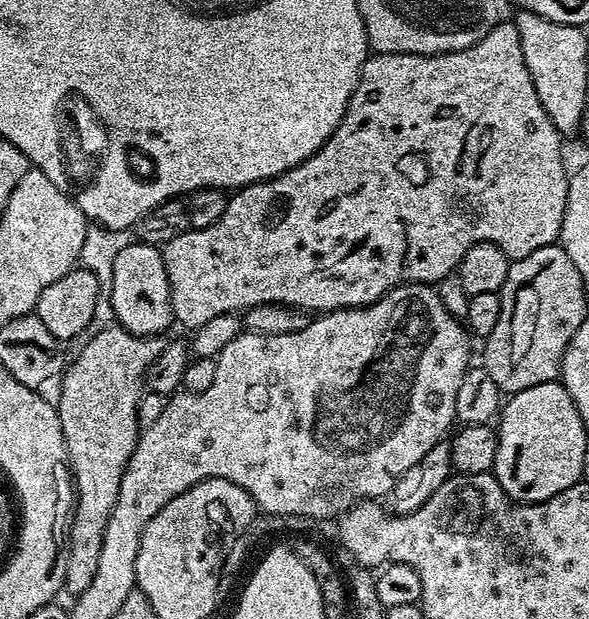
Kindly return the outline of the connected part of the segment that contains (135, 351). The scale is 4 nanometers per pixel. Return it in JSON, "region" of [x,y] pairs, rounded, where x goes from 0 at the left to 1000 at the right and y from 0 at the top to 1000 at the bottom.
{"region":[[[192,527],[170,532],[149,557],[131,562],[126,582],[102,607],[105,627],[98,632],[95,656],[102,674],[102,693],[109,700],[109,719],[115,725],[119,759],[126,769],[129,805],[119,840],[115,889],[112,893],[112,945],[110,960],[129,964],[156,945],[156,932],[163,932],[163,918],[170,908],[170,887],[177,882],[177,855],[183,855],[183,835],[190,835],[190,816],[197,816],[197,803],[204,796],[204,777],[211,771],[211,758],[224,738],[234,717],[238,688],[234,690],[234,649],[244,640],[244,607],[251,590],[278,570],[284,549],[275,541],[228,541],[209,528]]]}

